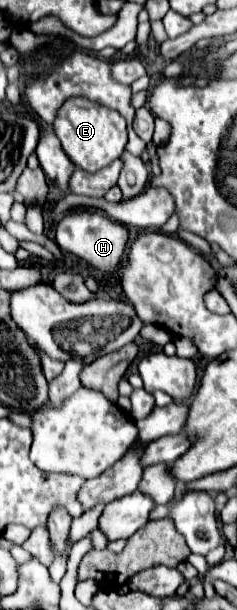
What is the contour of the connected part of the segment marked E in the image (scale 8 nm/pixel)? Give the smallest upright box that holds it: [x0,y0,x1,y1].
[52,98,128,172]

